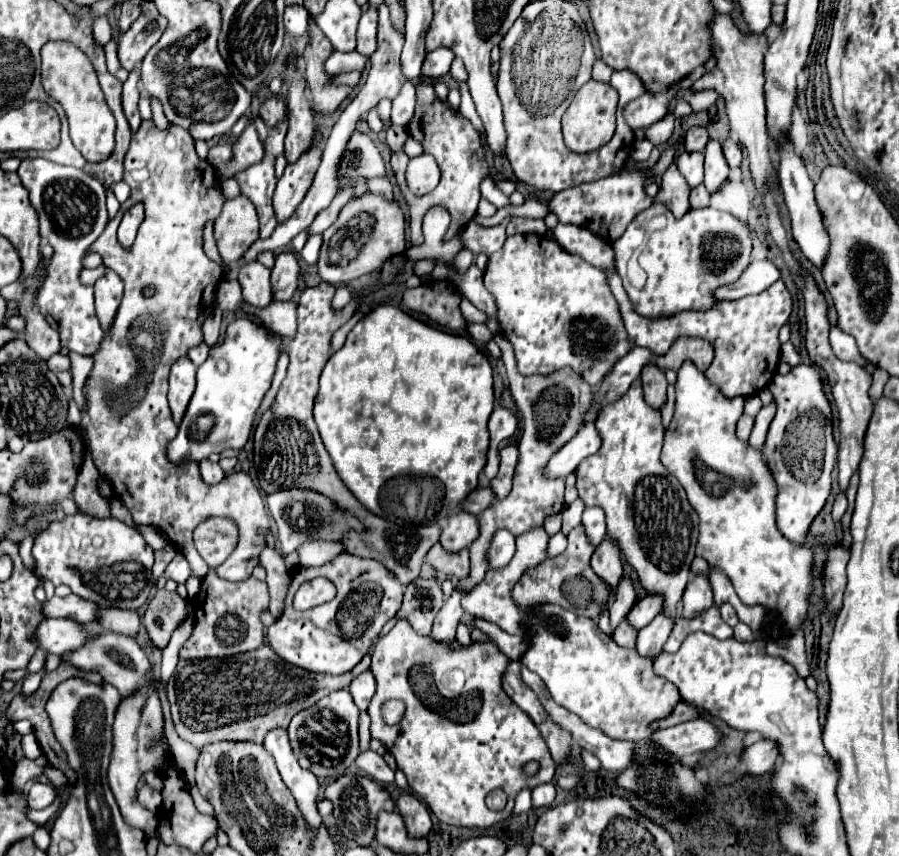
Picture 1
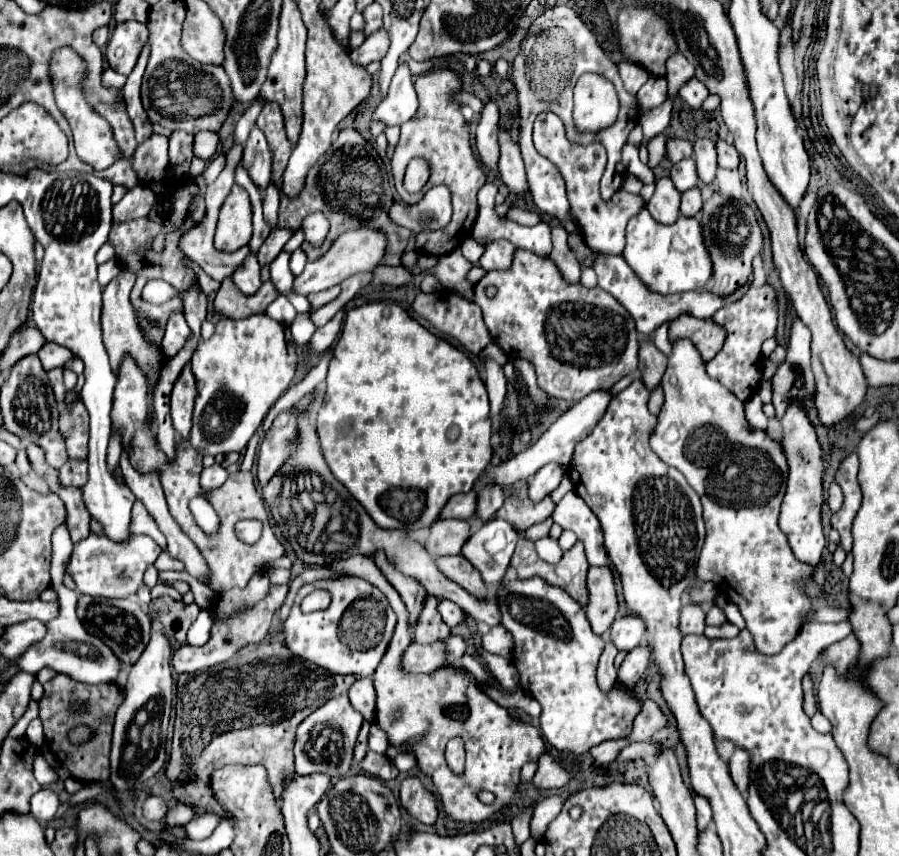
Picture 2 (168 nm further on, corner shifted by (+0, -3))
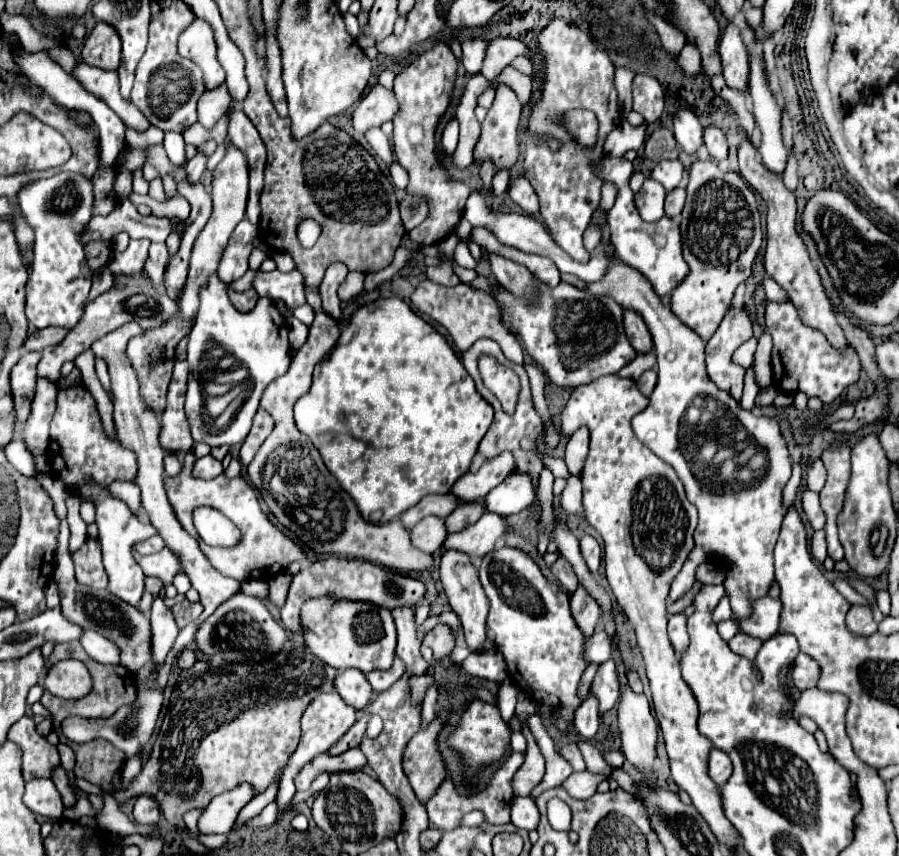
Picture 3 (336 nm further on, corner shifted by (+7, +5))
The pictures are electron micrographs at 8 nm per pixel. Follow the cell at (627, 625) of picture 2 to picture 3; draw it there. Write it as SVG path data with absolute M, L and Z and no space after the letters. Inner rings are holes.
M596 629L596 633L592 637L586 639L586 661L590 663L604 663L606 659L610 659L612 647L610 647L610 637L606 635L606 631Z

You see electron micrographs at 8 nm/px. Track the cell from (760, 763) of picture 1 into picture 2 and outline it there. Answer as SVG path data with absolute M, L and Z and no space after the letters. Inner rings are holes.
M737 749L729 761L729 773L737 785L737 789L747 795L749 789L749 751Z

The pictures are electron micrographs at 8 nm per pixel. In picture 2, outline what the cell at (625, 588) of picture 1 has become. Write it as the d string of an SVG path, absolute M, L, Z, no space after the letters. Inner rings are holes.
M605 635L605 649L603 649L603 655L599 661L599 669L597 669L597 683L605 693L617 681L617 669L613 665L615 655L617 655L617 647L613 647L613 643L609 643L609 637Z

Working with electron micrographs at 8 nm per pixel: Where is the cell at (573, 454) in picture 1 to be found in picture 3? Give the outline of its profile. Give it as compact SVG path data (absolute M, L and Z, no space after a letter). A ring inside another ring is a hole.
M514 473L514 475L508 475L498 487L494 487L486 495L484 509L488 513L508 517L528 509L532 501L534 501L534 489L532 489L530 477Z

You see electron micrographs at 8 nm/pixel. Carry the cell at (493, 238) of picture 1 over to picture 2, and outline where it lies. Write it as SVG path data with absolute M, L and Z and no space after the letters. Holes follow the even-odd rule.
M499 239L499 241L487 243L485 253L479 259L479 265L485 271L491 271L491 269L507 269L509 263L511 263L511 259L513 259L513 251L515 251L515 247L507 239Z

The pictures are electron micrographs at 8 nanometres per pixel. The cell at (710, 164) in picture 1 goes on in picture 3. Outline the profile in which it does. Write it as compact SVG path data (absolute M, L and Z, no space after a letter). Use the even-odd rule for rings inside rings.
M680 109L676 115L674 115L674 125L672 125L672 131L674 131L674 139L678 141L678 145L686 151L686 153L696 153L696 149L704 143L702 141L702 125L698 121L698 117L688 111L688 109Z

